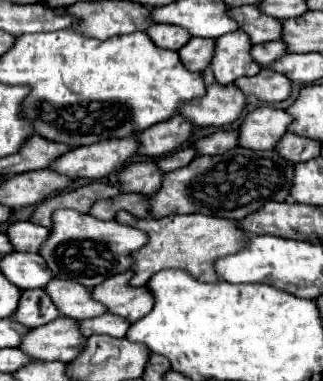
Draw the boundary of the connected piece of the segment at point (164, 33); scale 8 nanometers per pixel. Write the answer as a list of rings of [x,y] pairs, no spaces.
[[[155,24],[151,30],[147,30],[147,34],[159,48],[167,50],[181,50],[191,40],[191,34],[183,30],[183,26],[175,24]]]

